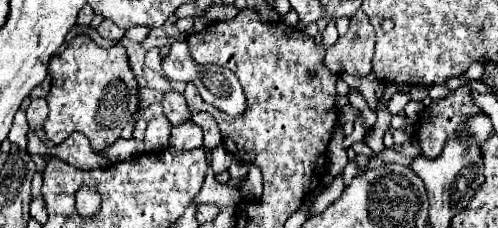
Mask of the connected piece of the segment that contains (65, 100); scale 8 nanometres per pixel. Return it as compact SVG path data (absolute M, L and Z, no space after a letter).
M76 36L58 58L52 58L48 72L54 78L50 94L46 96L50 114L48 114L48 120L44 122L44 132L50 142L60 144L62 140L66 140L68 134L78 130L88 136L92 148L104 150L110 144L114 144L120 138L120 132L126 128L126 124L132 122L132 114L136 112L136 104L138 104L138 96L136 96L138 82L134 80L134 74L126 62L124 48L112 46L110 50L104 50L98 44L94 44L88 36Z

